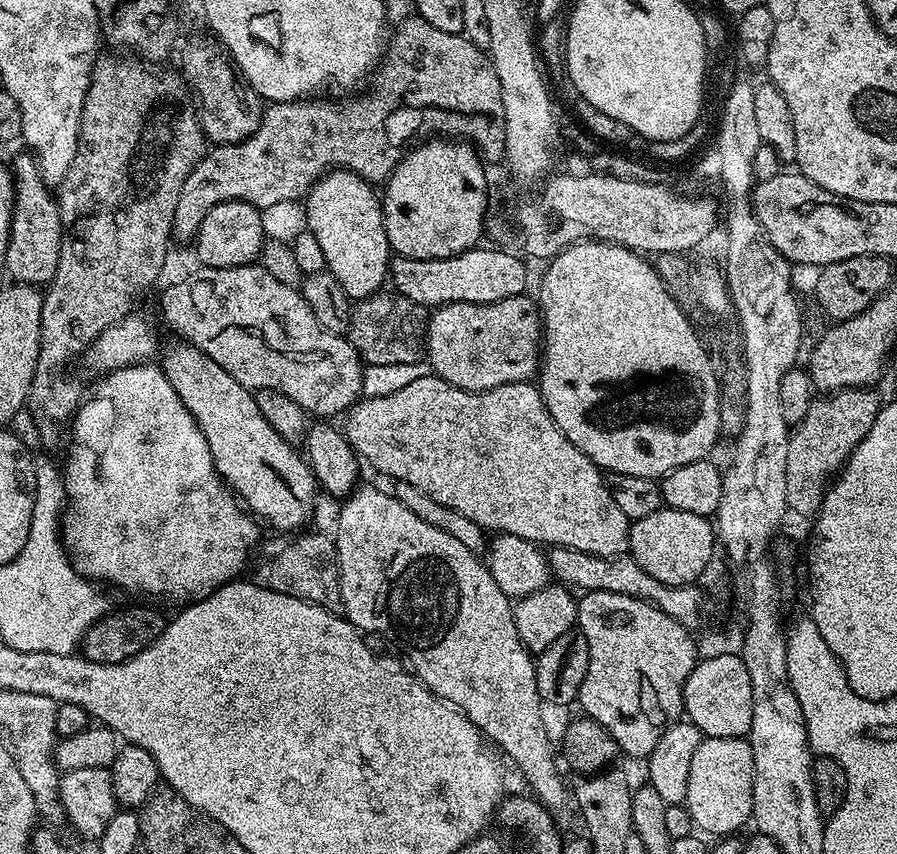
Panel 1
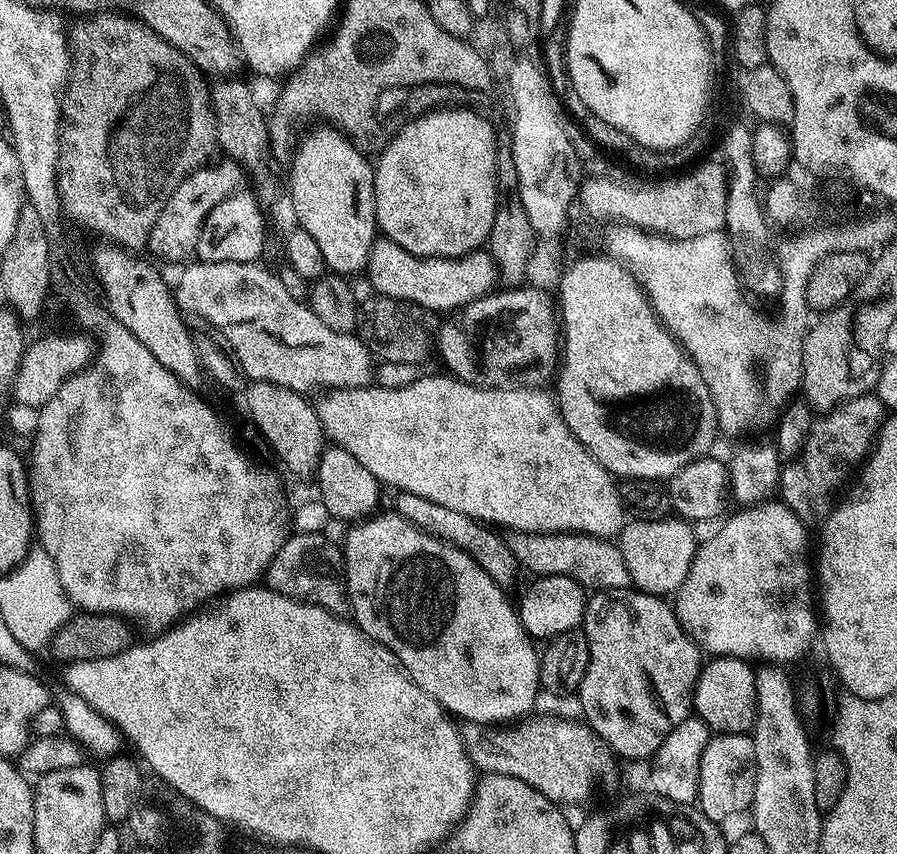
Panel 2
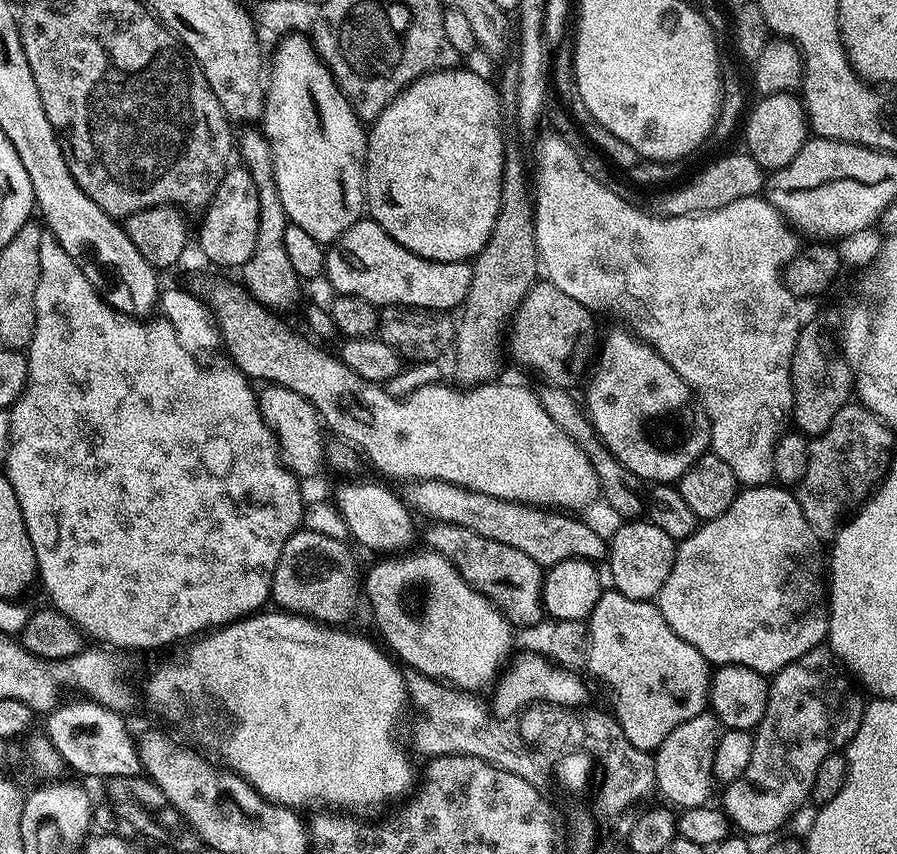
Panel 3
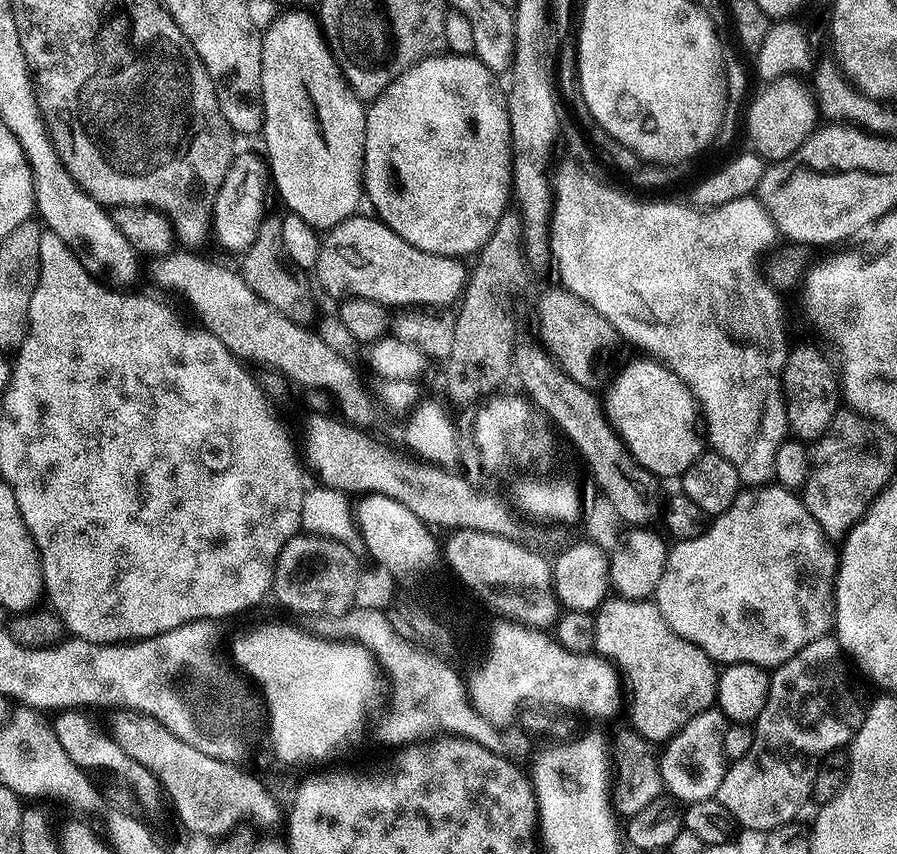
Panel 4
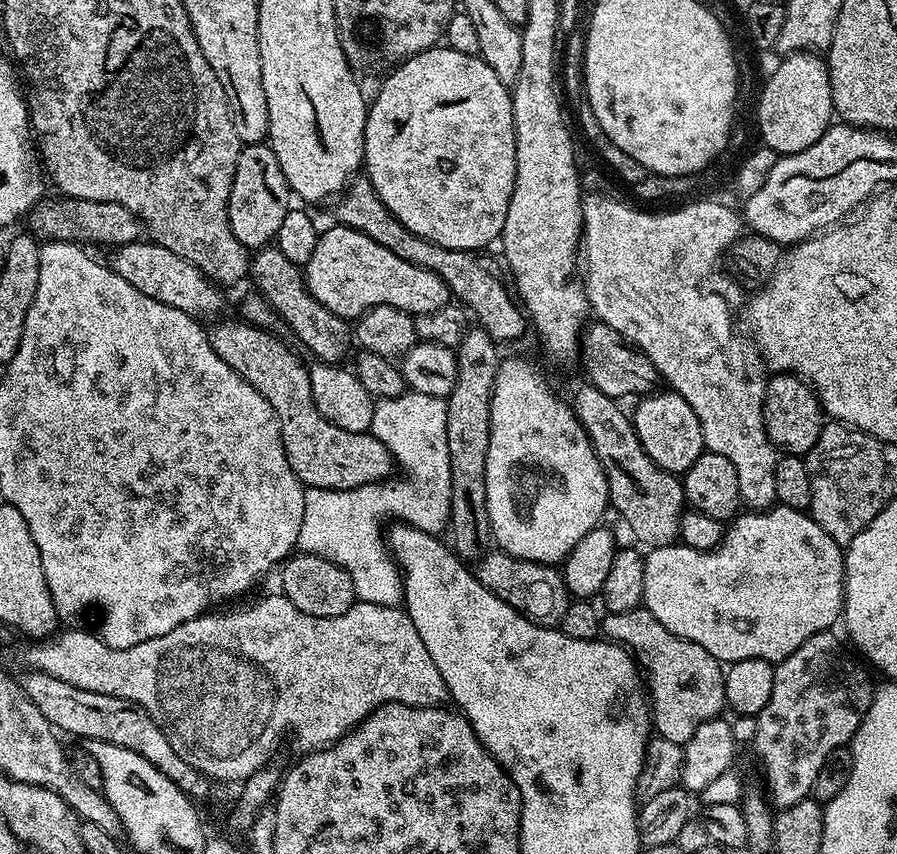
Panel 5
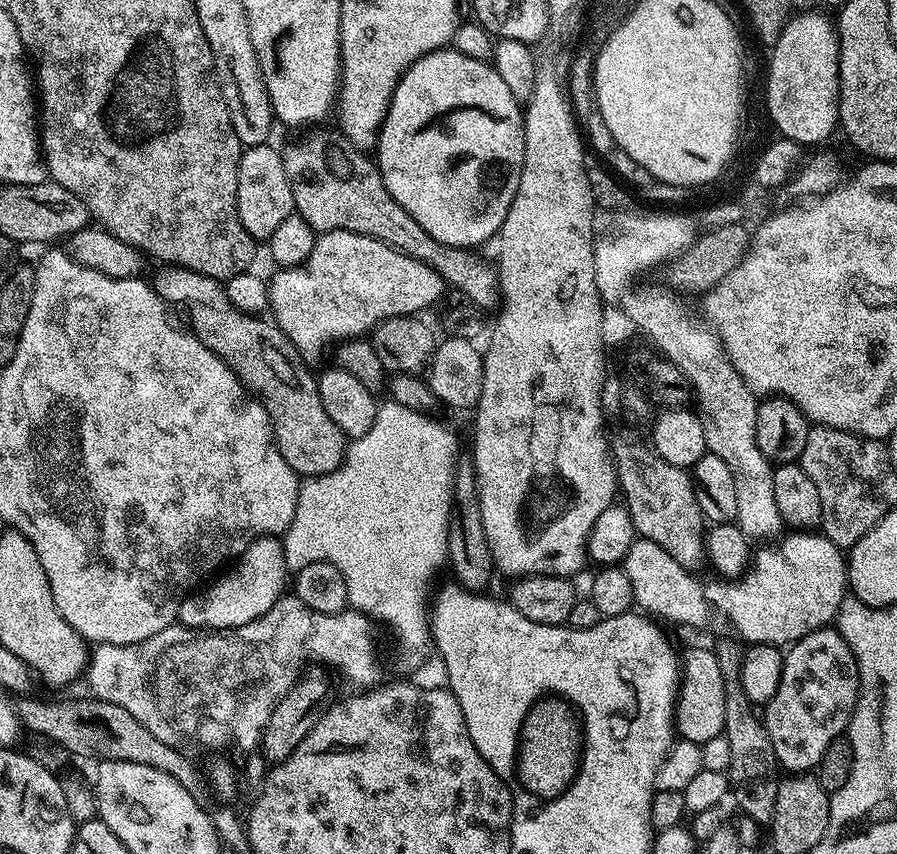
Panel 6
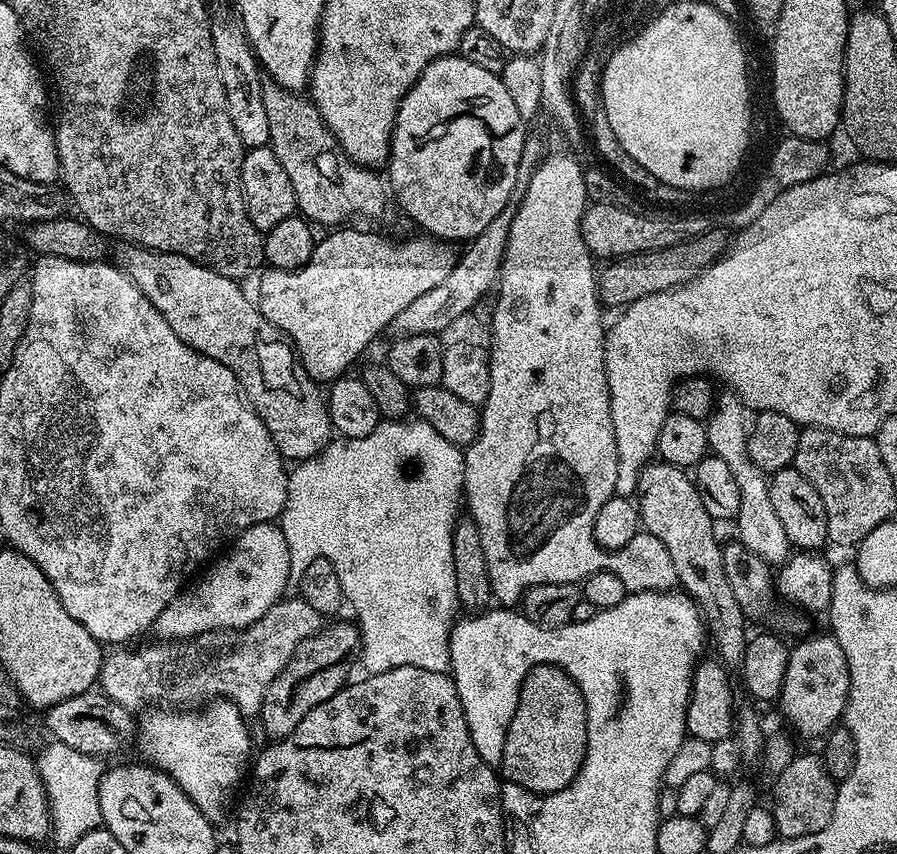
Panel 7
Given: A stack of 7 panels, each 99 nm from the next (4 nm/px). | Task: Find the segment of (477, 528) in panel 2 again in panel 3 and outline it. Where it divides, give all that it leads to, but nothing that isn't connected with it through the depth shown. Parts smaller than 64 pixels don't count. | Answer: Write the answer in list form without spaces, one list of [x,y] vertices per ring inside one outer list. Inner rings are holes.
[[[441,522],[426,524],[424,540],[428,544],[425,545],[431,551],[446,557],[473,588],[477,588],[491,604],[500,609],[509,624],[517,629],[532,628],[540,619],[545,619],[546,613],[540,603],[540,595],[544,589],[544,572],[533,558],[491,538],[482,538],[482,534],[474,534],[474,530],[469,528]]]

